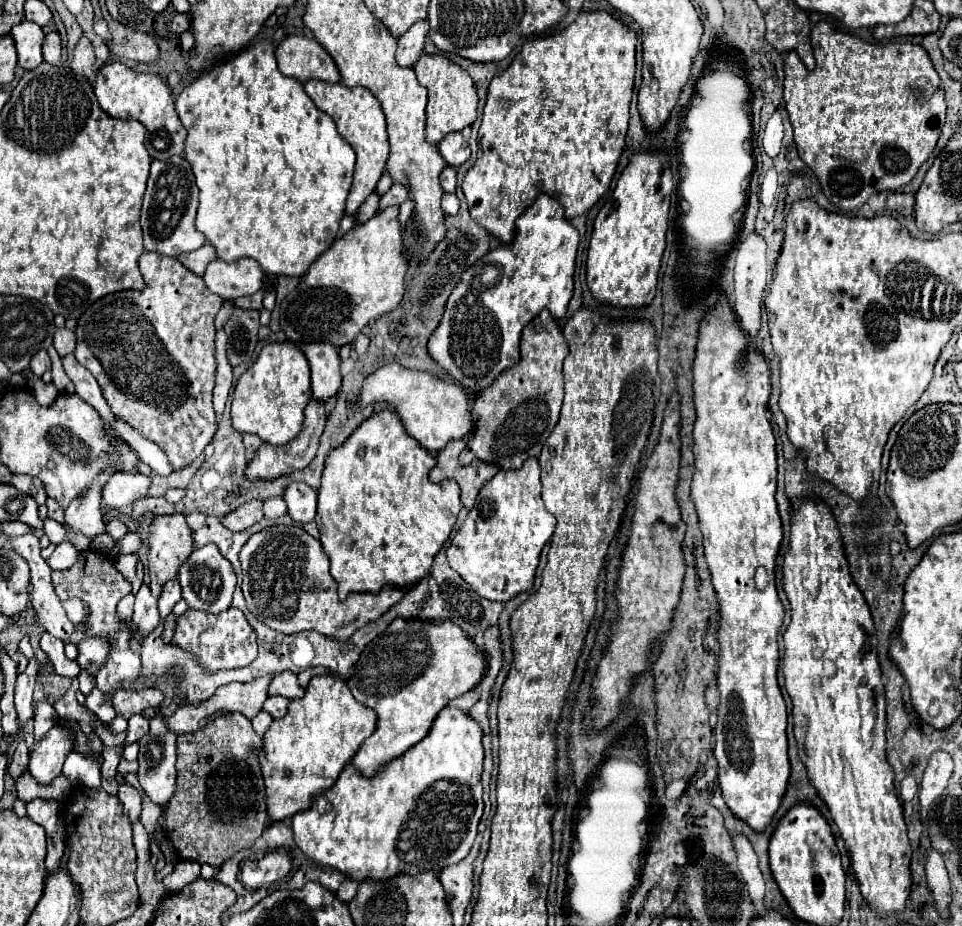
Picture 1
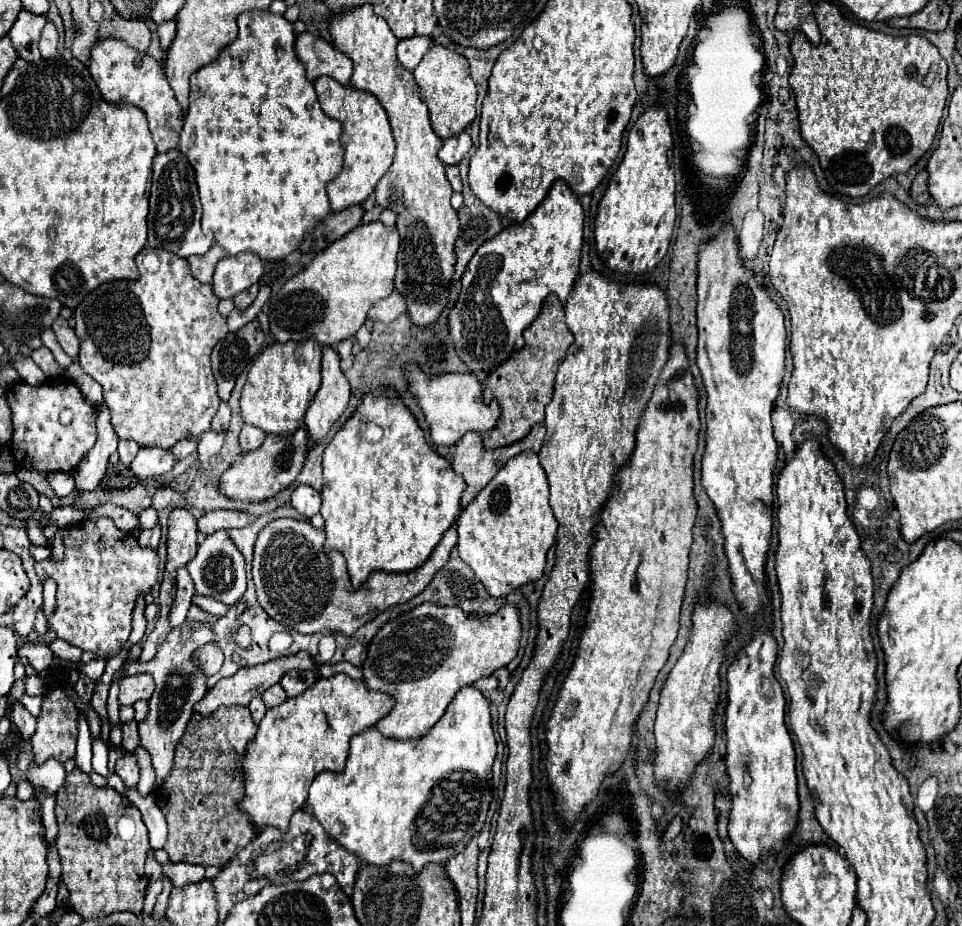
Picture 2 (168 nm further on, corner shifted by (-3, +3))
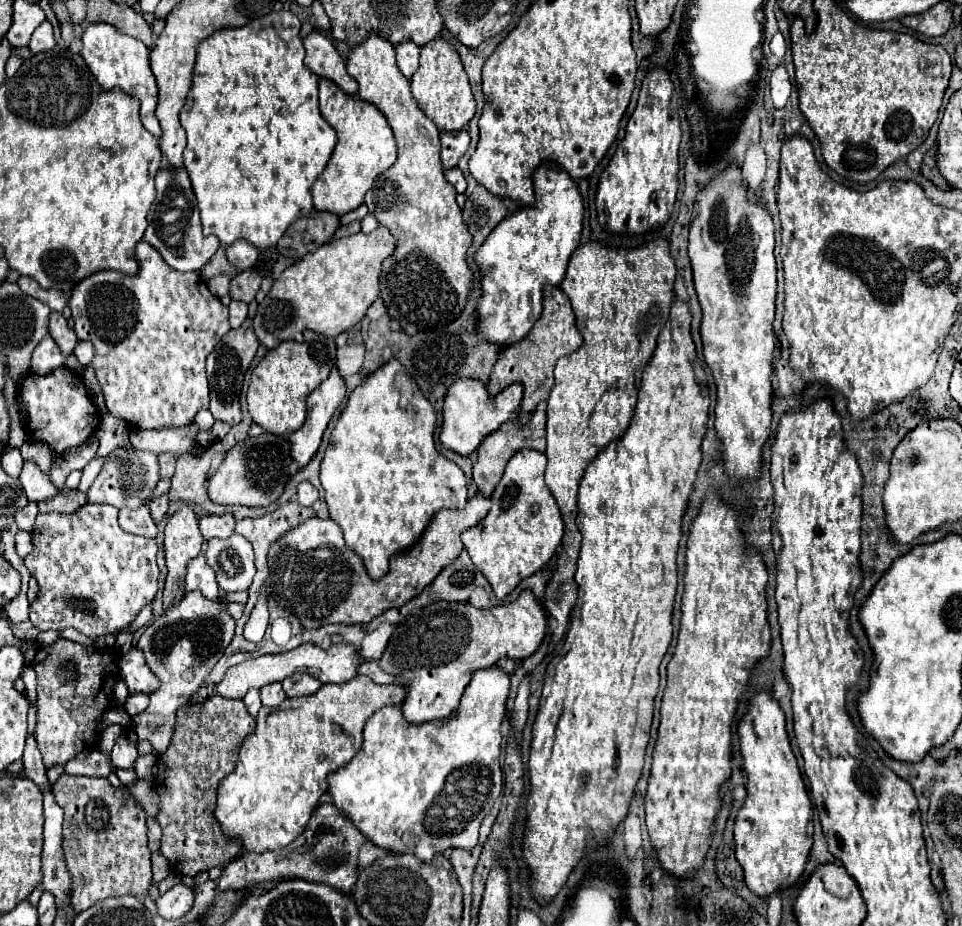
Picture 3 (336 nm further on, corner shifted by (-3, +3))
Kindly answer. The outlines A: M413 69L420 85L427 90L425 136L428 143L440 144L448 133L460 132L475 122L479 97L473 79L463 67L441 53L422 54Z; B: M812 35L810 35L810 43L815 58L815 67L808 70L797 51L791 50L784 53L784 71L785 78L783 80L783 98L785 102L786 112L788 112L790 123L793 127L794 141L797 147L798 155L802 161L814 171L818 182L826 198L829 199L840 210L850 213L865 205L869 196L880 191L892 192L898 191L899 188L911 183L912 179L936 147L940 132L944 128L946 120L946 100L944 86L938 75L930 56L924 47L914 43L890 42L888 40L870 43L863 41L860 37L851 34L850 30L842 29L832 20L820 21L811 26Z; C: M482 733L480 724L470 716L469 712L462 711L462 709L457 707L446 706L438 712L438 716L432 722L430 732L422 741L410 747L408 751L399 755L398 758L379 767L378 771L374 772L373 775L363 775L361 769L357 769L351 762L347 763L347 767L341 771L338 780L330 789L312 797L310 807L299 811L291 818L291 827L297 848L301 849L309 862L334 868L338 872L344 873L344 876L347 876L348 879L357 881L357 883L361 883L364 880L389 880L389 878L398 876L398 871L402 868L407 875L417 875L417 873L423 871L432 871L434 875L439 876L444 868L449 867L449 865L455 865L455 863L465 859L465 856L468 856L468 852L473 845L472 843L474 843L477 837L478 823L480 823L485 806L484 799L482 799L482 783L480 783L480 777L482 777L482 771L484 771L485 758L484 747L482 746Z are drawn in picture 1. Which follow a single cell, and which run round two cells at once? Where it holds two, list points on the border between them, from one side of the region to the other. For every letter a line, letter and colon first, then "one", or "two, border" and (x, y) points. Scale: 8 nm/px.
A: one
B: one
C: one

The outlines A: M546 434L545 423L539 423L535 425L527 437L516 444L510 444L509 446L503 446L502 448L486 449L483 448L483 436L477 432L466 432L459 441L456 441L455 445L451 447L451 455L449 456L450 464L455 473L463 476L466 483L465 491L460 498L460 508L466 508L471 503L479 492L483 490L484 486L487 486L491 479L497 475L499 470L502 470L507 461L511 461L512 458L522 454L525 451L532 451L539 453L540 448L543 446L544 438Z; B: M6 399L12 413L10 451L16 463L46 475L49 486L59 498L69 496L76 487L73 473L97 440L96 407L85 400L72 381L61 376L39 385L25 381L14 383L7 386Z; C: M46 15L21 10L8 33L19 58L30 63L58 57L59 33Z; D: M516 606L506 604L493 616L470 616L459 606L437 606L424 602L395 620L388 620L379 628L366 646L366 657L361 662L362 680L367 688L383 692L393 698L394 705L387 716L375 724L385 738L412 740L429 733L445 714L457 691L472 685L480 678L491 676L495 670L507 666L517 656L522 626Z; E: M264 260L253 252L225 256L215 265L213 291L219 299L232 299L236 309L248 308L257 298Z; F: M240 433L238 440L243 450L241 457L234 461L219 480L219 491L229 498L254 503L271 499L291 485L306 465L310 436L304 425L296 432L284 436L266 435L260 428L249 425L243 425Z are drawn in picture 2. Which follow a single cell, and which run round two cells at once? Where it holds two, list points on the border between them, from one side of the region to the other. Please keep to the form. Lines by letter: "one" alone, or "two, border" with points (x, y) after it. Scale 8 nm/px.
A: one
B: two, border (72, 473), (51, 471), (45, 474)
C: two, border (48, 21), (42, 27), (37, 45), (42, 58)
D: one
E: two, border (258, 283), (254, 283), (247, 289), (240, 291), (232, 299)
F: two, border (266, 435), (260, 446), (242, 453)

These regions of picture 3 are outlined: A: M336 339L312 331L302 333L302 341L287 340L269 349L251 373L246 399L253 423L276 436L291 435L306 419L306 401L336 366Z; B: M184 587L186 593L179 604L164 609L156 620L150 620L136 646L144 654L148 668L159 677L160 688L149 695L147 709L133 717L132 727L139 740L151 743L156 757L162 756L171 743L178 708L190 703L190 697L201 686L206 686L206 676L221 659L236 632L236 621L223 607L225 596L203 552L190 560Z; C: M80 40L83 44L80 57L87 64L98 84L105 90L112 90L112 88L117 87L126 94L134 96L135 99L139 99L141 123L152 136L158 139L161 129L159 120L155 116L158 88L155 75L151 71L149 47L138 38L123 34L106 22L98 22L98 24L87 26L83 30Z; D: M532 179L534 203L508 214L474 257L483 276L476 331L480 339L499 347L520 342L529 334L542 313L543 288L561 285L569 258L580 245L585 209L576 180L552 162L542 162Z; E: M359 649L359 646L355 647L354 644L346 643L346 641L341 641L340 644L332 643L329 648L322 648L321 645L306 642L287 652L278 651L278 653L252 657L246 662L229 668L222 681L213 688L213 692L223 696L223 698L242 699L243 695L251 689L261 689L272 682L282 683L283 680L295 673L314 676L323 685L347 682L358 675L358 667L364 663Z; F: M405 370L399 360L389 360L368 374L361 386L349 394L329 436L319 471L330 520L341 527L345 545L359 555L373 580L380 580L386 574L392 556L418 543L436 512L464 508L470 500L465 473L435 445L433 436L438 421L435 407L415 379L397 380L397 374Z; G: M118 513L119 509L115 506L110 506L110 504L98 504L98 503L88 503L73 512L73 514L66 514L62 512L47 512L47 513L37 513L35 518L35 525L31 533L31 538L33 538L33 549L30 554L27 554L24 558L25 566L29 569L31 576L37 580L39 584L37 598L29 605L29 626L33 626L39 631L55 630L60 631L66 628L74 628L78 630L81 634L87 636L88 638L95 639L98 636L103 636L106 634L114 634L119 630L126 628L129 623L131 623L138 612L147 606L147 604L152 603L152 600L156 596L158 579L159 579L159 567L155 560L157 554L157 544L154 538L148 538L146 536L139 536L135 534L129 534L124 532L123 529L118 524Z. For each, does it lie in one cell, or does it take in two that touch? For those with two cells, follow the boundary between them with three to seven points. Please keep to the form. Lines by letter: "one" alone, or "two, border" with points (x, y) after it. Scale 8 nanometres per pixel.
A: one
B: two, border (186, 591), (200, 590), (212, 600), (222, 595)
C: one
D: one
E: one
F: one
G: one

